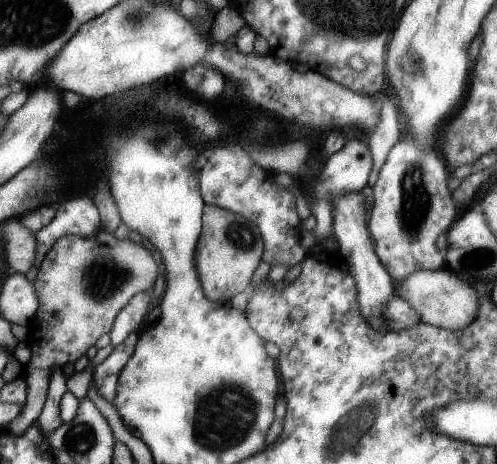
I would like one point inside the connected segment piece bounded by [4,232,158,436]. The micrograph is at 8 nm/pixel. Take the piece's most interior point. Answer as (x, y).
(84, 283)

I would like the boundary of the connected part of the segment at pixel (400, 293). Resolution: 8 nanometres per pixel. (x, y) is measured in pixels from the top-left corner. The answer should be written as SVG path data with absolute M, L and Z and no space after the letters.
M449 268L416 271L408 279L396 284L396 296L404 298L416 310L422 323L458 332L466 330L481 314L481 294L474 284L462 280Z

